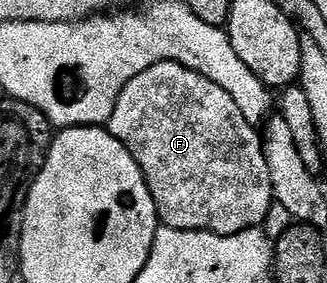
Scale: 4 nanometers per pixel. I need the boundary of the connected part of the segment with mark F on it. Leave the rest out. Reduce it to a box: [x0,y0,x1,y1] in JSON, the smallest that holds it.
[105,60,276,236]

